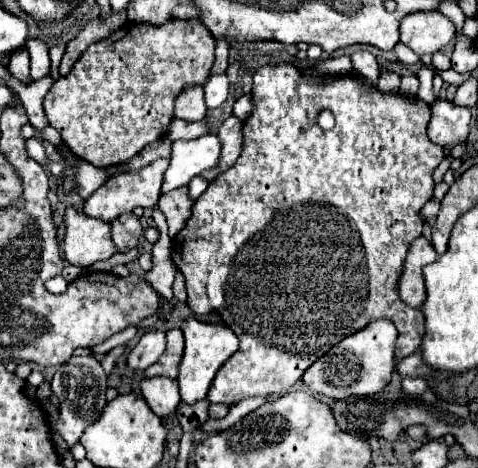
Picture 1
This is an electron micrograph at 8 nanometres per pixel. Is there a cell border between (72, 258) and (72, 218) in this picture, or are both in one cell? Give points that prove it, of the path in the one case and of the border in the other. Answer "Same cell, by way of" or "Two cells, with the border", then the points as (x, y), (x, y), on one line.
Same cell, by way of (75, 238)

